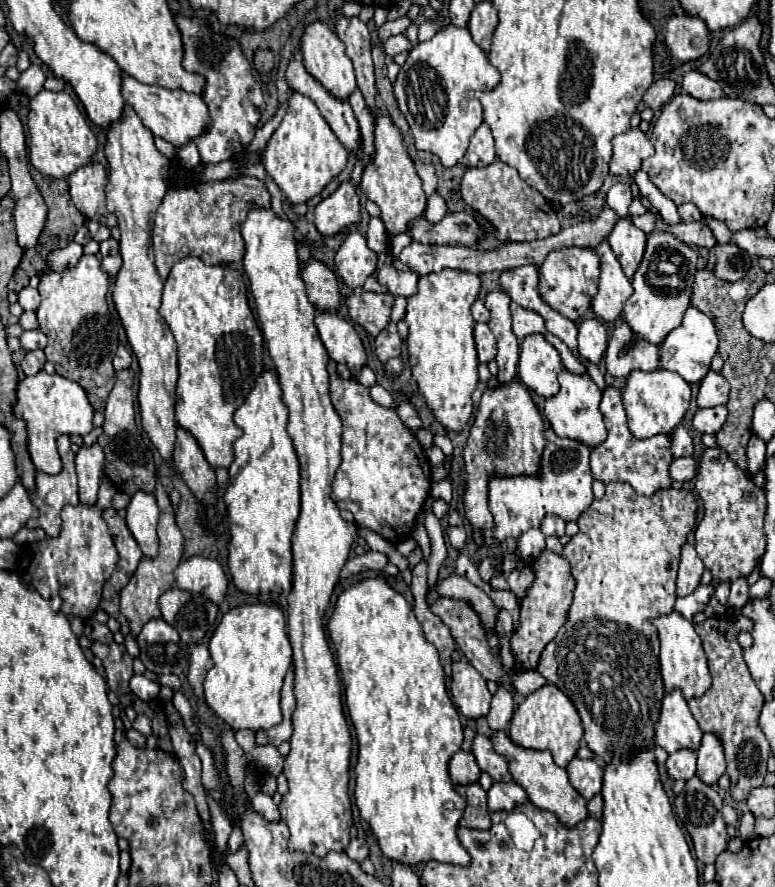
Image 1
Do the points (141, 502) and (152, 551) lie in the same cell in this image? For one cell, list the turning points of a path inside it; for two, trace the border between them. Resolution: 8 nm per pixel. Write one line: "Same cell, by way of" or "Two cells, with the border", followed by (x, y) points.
Same cell, by way of (148, 527)

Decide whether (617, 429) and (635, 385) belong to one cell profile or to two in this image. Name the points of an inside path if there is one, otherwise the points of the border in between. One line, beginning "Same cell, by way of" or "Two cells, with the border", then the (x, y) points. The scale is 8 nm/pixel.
Two cells, with the border (621, 391), (627, 415), (627, 424), (634, 437), (648, 439), (648, 437), (653, 437), (654, 435), (671, 434)

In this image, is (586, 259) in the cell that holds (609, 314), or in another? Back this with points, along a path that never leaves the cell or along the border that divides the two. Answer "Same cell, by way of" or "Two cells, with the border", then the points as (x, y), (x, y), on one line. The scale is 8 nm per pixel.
Two cells, with the border (591, 308), (592, 297), (594, 297), (598, 290), (598, 275), (600, 274), (600, 260), (596, 252), (592, 251), (592, 248)

